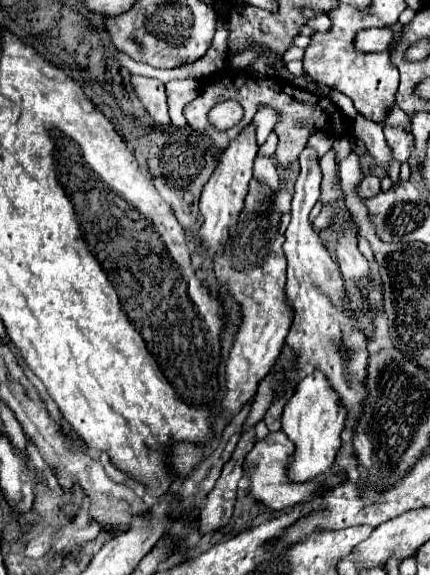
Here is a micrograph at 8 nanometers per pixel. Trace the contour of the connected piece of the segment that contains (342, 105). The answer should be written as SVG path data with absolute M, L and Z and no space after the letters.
M317 84L317 95L324 95L332 99L332 102L349 119L354 119L358 112L355 110L352 100L345 94L328 86Z

